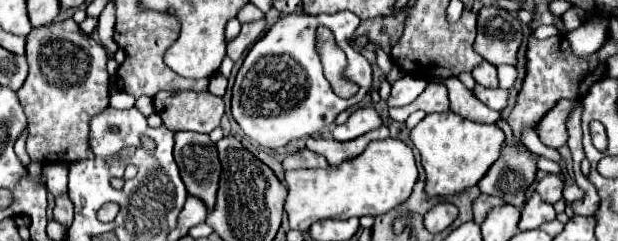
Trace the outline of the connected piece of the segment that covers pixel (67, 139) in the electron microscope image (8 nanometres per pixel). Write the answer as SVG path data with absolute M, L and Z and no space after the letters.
M68 18L32 28L26 36L26 58L30 74L18 90L18 100L28 118L26 150L32 162L49 164L92 158L86 138L88 122L108 106L106 50Z

